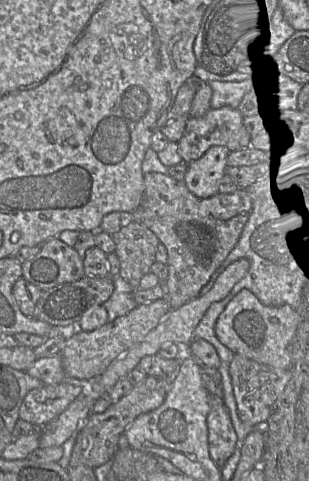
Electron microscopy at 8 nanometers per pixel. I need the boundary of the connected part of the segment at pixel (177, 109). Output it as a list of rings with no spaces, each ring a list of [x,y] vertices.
[[[196,75],[190,76],[178,89],[175,101],[160,130],[171,142],[178,142],[185,130],[195,93],[203,81]]]

